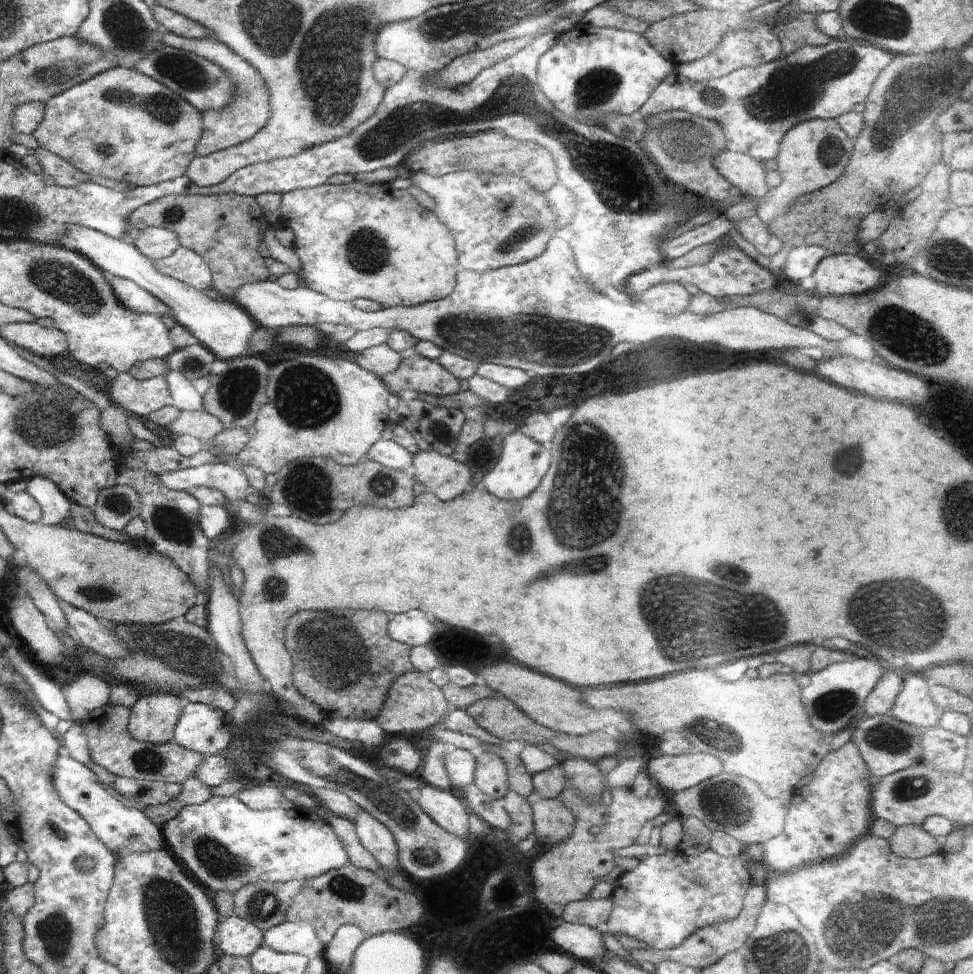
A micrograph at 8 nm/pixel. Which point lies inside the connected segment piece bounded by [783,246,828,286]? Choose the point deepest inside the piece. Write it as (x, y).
(801, 262)

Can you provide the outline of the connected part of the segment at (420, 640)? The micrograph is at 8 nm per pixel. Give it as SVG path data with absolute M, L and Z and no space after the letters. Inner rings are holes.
M408 610L408 612L404 612L404 614L396 614L396 616L390 620L388 632L390 632L390 636L392 636L395 641L410 645L411 647L433 642L433 640L430 640L430 636L432 636L432 624L426 620L424 612L420 612L420 610Z

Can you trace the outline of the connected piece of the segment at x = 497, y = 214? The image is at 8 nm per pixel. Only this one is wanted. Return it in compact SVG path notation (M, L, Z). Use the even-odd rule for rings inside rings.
M463 170L439 177L419 172L414 173L411 179L415 182L414 186L424 190L434 200L434 214L451 230L457 248L456 265L461 270L486 273L536 258L544 252L552 233L558 230L557 218L547 203L545 193L537 191L519 176L491 175Z

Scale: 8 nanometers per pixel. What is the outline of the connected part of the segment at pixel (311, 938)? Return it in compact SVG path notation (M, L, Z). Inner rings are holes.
M284 921L263 933L263 944L279 953L300 953L308 958L322 956L324 946L308 921Z

